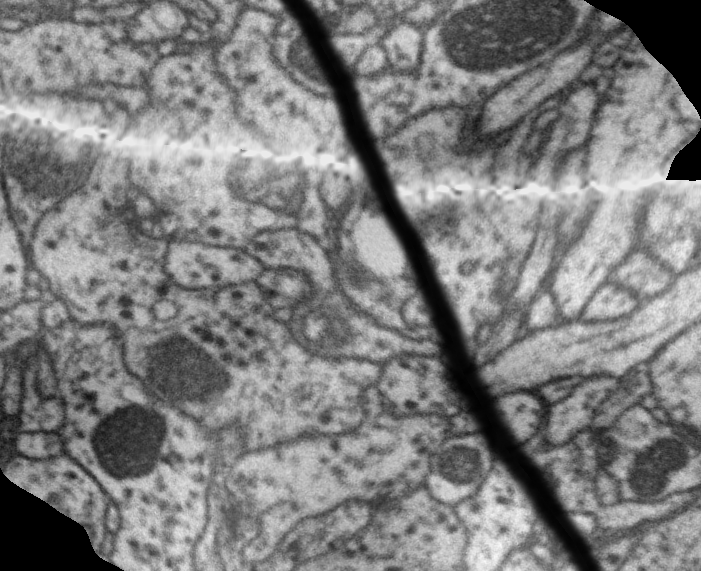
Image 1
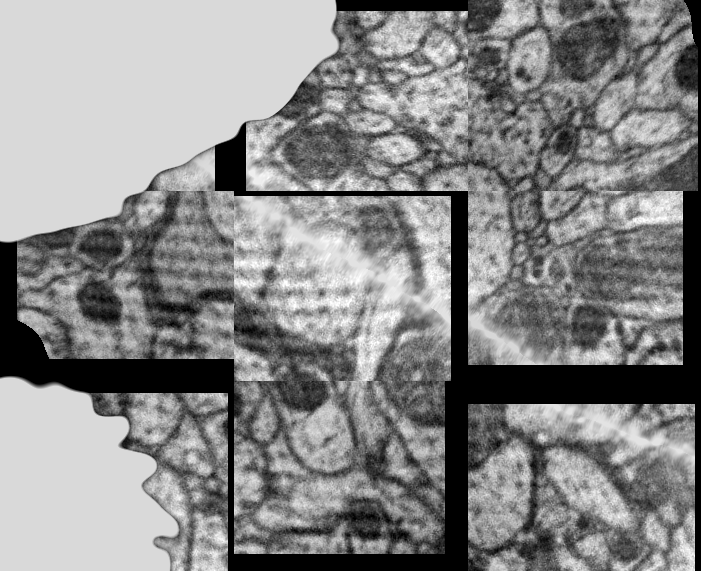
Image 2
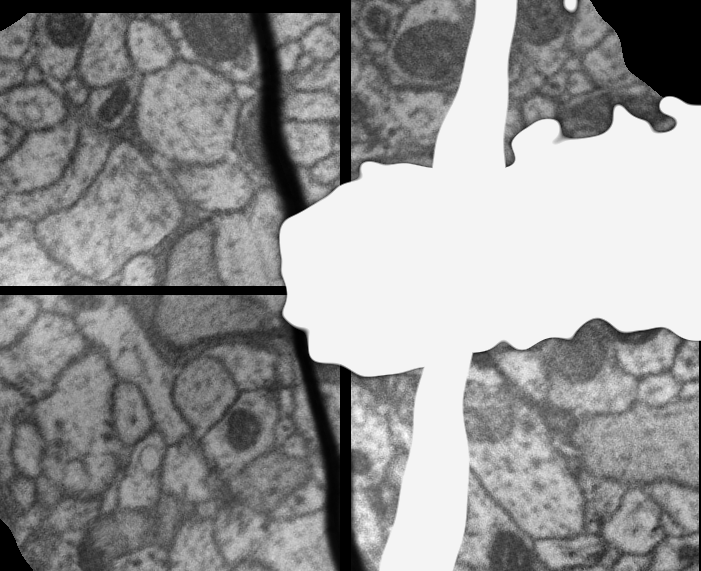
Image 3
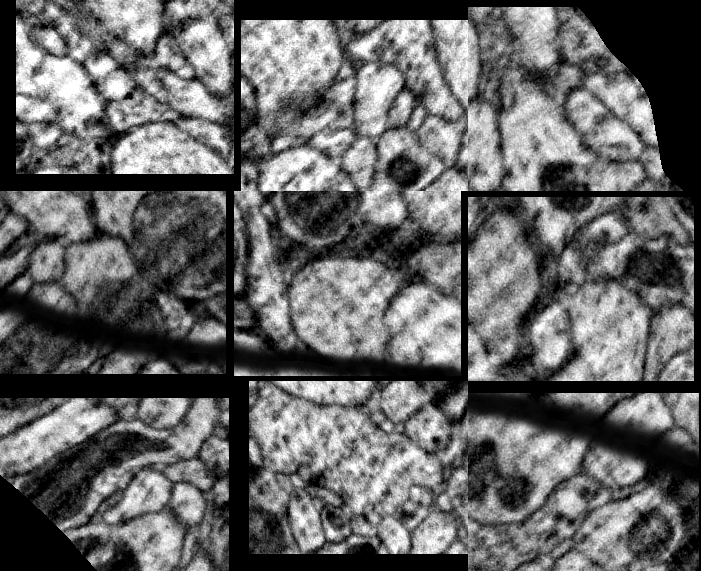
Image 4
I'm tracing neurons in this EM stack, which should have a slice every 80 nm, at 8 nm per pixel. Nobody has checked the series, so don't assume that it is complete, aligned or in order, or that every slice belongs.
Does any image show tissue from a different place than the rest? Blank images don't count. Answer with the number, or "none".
1

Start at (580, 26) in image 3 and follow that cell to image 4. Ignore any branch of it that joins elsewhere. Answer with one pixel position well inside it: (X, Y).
(189, 503)

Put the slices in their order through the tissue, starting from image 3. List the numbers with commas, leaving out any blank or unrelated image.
3, 2, 4

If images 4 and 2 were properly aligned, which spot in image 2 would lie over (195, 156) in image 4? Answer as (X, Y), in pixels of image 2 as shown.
(425, 450)

